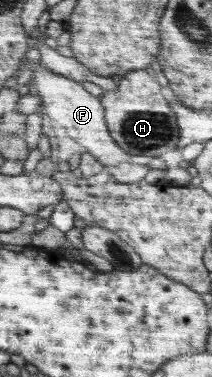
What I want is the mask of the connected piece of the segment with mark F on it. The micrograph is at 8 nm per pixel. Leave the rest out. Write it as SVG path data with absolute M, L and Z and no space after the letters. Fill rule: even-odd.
M26 61L24 70L32 66L34 71L30 84L33 84L43 98L43 104L47 108L47 116L53 118L55 122L59 122L71 138L79 140L77 144L81 144L85 148L85 152L96 157L105 168L109 167L107 173L119 183L130 184L144 180L150 168L134 164L133 153L125 152L125 149L122 149L113 140L111 130L107 126L107 119L104 117L103 102L100 97L91 95L83 88L81 82L51 68L45 68L43 64L32 65L30 61Z

